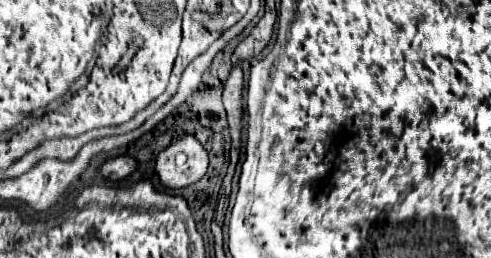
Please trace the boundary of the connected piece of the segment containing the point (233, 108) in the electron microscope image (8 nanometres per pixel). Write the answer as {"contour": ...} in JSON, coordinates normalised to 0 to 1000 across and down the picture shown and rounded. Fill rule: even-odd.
{"contour":[[[489,248],[473,256],[468,295],[456,326],[452,388],[456,388],[460,442],[464,442],[464,504],[473,527],[473,636],[477,636],[485,620],[489,496],[493,496],[493,264]]]}

